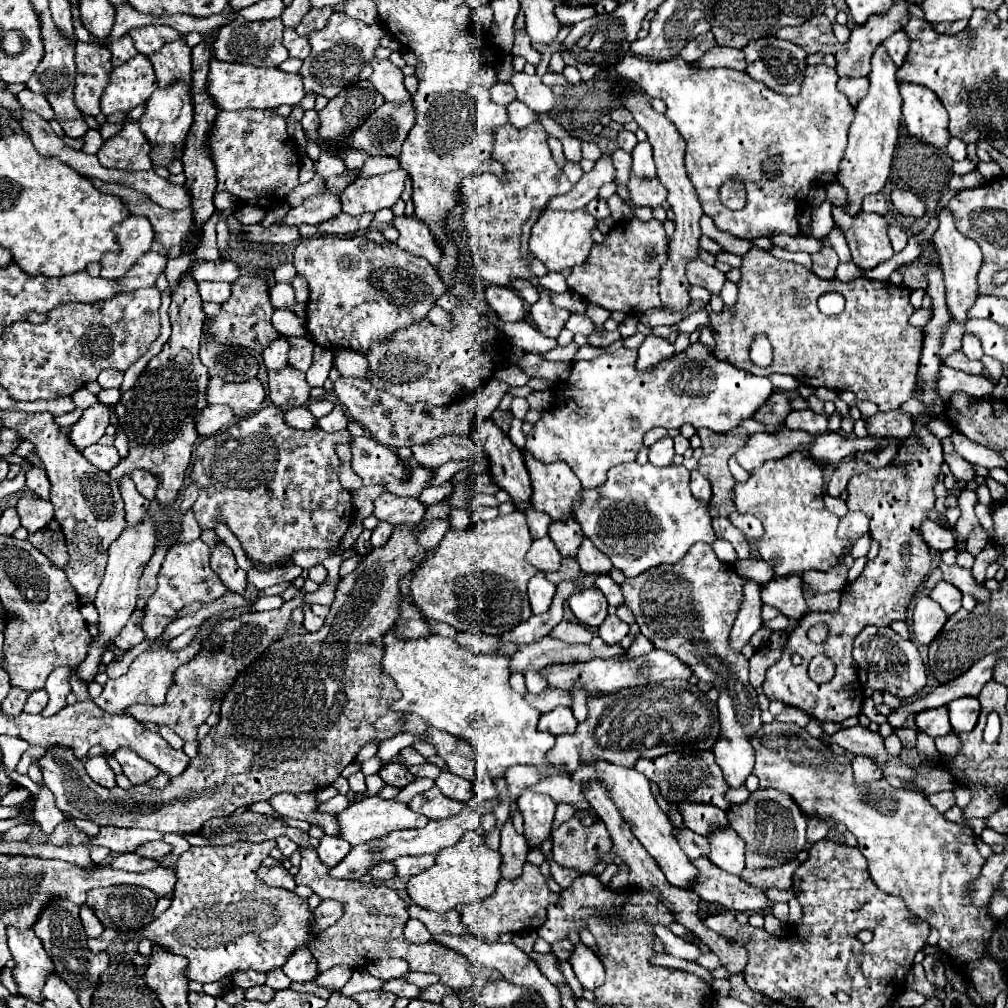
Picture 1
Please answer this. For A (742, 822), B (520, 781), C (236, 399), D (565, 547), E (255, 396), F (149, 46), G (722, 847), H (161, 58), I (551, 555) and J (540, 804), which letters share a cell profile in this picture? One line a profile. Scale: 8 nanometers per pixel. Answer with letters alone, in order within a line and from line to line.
A
B
C E
D
F
G
H
I
J

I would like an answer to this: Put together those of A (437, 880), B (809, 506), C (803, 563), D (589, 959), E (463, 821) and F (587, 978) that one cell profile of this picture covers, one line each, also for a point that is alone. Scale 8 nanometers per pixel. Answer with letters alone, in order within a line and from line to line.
A
B C
D F
E

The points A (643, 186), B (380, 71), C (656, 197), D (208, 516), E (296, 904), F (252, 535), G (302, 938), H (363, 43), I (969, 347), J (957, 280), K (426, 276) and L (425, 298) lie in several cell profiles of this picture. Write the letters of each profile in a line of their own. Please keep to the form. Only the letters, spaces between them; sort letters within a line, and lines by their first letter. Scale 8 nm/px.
A C
B
D F
E G
H
I
J
K L

